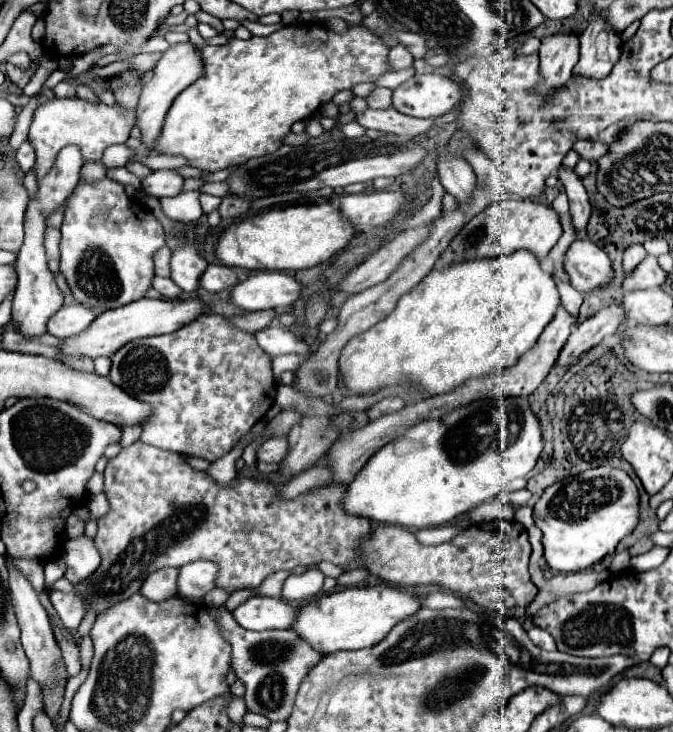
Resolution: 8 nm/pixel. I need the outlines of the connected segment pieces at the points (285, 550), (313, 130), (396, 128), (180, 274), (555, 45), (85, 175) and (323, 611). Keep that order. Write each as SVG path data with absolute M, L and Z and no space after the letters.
M141 441L123 447L117 457L109 459L105 469L105 493L109 497L111 511L99 519L99 531L93 539L101 555L99 573L83 581L83 585L77 585L75 593L49 593L63 625L71 631L79 627L87 607L103 613L107 605L111 607L113 603L137 593L151 571L163 567L183 567L191 561L209 559L219 565L217 587L235 591L243 587L257 587L275 571L309 567L319 561L331 561L343 569L357 567L355 545L371 531L371 521L365 517L351 517L349 513L343 513L343 493L347 493L347 485L315 487L295 499L281 497L281 485L277 483L267 483L245 475L237 475L231 485L219 485L205 471L193 469L183 455L143 445Z
M319 113L317 115L313 115L311 119L307 119L305 123L307 123L307 135L309 137L321 137L325 131L323 131L323 127L321 127L321 123L319 123Z
M393 107L367 109L355 121L365 129L377 129L383 133L395 133L395 135L407 135L407 137L417 137L421 133L427 133L433 127L433 119L407 117Z
M187 243L183 249L173 251L171 257L171 279L187 293L201 287L201 275L207 269L207 261L199 255L193 243Z
M567 31L543 37L539 57L543 83L533 91L553 93L553 89L561 87L571 77L571 69L579 61L579 37Z
M101 161L95 163L85 163L81 169L81 181L97 181L105 177L105 167Z
M351 587L331 595L323 595L301 609L297 609L297 621L291 631L299 633L317 653L329 655L343 649L363 649L379 643L397 621L413 615L419 609L419 597L399 591L395 587Z

